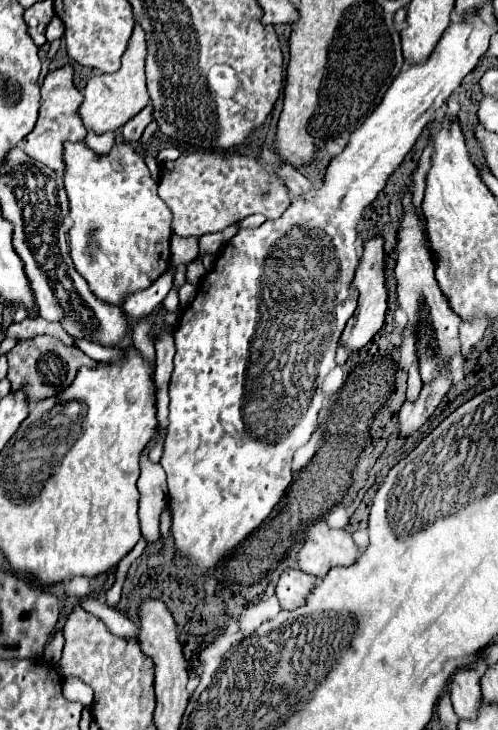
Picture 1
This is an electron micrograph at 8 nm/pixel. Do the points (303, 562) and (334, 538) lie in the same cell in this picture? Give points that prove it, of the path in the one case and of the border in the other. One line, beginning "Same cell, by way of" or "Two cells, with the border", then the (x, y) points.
Same cell, by way of (319, 552)

